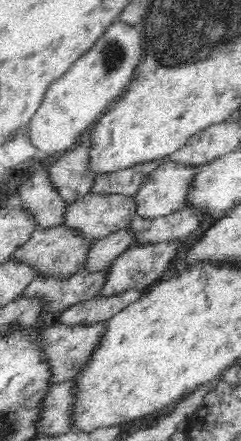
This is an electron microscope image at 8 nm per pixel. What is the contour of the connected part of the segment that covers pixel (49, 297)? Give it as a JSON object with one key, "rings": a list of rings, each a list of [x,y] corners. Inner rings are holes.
{"rings":[[[82,268],[67,277],[39,275],[30,282],[22,295],[44,297],[45,312],[63,312],[71,304],[98,295],[108,280],[108,274],[108,269],[86,271],[86,268]]]}

